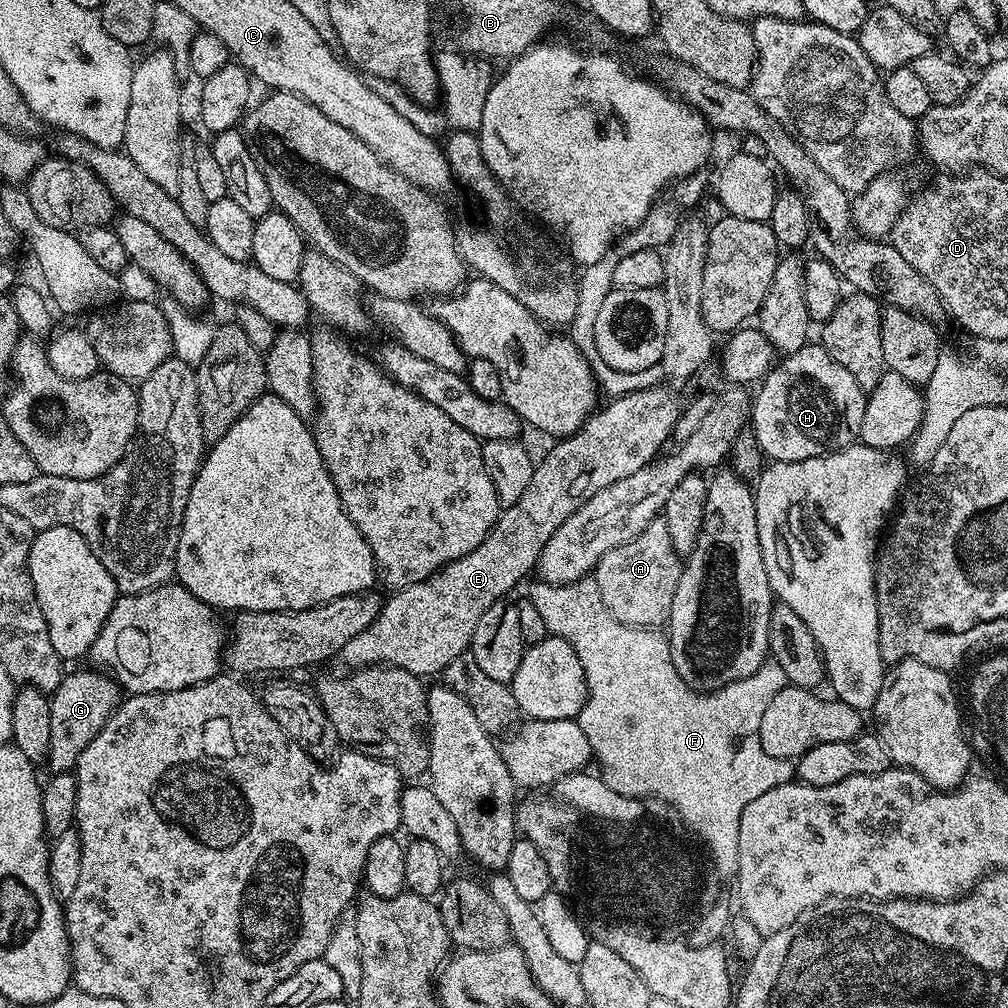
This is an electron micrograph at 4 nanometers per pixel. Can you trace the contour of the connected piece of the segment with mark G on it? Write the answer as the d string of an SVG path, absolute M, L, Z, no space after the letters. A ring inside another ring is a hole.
M100 670L92 672L69 671L64 681L50 694L50 750L48 751L47 767L52 767L53 773L72 772L79 765L82 757L87 753L88 743L106 726L112 717L113 710L122 700L122 689L111 675Z

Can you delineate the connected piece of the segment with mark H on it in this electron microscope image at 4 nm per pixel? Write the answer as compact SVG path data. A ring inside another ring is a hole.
M809 342L802 350L787 353L764 377L759 388L760 393L757 396L755 393L750 404L750 432L769 461L818 458L857 443L862 414L866 410L865 389L860 388L853 376L843 366L838 366L819 343Z

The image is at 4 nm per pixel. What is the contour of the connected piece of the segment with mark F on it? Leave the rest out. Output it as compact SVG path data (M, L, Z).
M585 578L574 581L572 584L536 582L536 585L529 592L526 592L526 596L527 599L534 602L534 607L538 610L538 614L542 614L549 633L554 636L561 636L574 650L574 654L578 654L578 662L582 662L582 670L586 674L586 682L588 683L588 701L582 706L578 721L582 728L582 733L586 734L586 739L592 747L595 763L600 763L601 770L599 769L599 771L602 773L606 786L610 786L610 790L618 790L618 794L626 794L637 798L657 796L658 799L665 800L685 820L681 821L695 833L699 843L703 847L704 844L708 847L706 855L712 859L708 885L729 885L735 879L736 871L738 870L738 822L742 818L742 810L746 810L746 806L750 806L750 802L754 802L754 798L766 794L766 790L772 790L774 786L789 783L794 776L792 760L772 758L769 754L764 753L759 742L759 727L762 714L765 713L766 706L773 701L774 694L777 694L788 684L786 674L782 674L782 666L778 666L776 660L769 658L765 660L762 666L758 666L758 670L754 670L754 674L750 674L750 678L735 680L730 682L725 688L719 688L716 692L701 694L695 692L690 686L686 686L686 682L682 682L678 670L674 670L672 651L667 639L661 633L659 636L659 631L650 628L634 628L630 624L623 624L622 621L612 618L602 602L595 579Z

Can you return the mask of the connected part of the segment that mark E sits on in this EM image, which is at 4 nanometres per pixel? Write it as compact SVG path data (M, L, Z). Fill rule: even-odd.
M640 388L637 392L628 392L625 396L620 396L617 400L612 400L608 405L601 407L599 410L589 416L587 422L581 426L573 436L566 436L555 441L556 444L544 457L535 461L532 477L530 483L526 485L526 491L522 494L522 498L518 498L518 502L514 502L514 506L503 509L500 516L496 520L496 525L492 527L491 532L484 541L480 543L474 550L470 550L470 554L466 554L462 558L458 558L454 562L447 564L445 568L440 569L439 572L433 574L428 580L418 582L414 586L406 586L399 590L393 591L389 600L385 599L380 605L380 613L378 618L374 618L374 622L370 622L370 626L366 626L366 630L362 630L362 634L357 634L354 638L350 638L350 642L346 642L346 646L342 646L338 660L342 662L343 666L348 670L355 670L358 668L374 668L377 666L387 666L389 668L401 668L410 674L421 678L429 678L428 676L439 677L445 670L446 666L450 666L450 662L454 662L454 658L458 658L462 653L469 651L472 647L472 639L474 638L474 629L478 626L478 622L482 618L482 614L486 614L486 610L490 610L490 606L494 606L494 602L505 599L509 594L508 591L527 574L532 572L537 567L542 554L543 547L546 546L550 540L550 536L558 530L558 526L562 526L566 518L570 518L572 514L586 501L597 494L598 491L603 490L606 486L611 486L614 482L619 482L622 478L627 478L630 474L637 473L638 470L651 463L661 455L664 443L669 439L673 439L676 423L682 411L682 400L675 396L668 388Z

